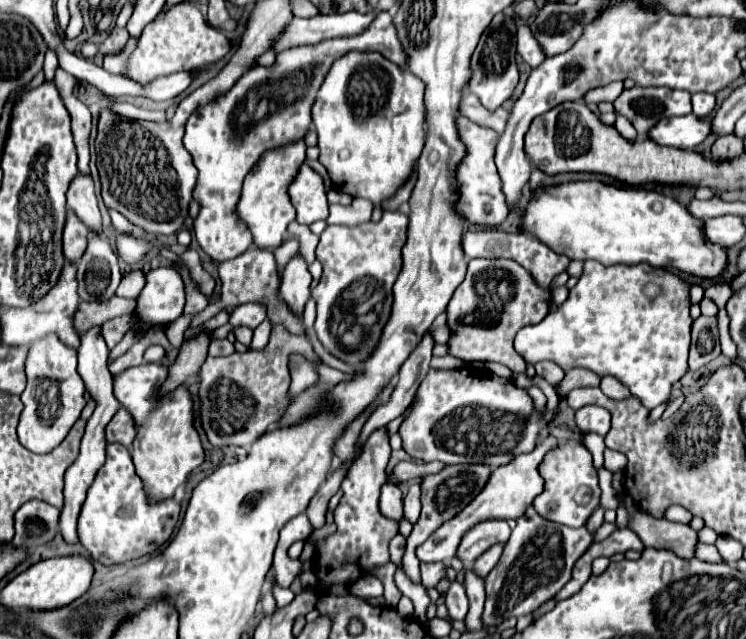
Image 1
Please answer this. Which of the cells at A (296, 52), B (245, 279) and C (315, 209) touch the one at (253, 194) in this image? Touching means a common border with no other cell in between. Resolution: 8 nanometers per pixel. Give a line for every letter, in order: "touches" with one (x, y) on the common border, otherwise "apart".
A: touches (244, 179)
B: touches (263, 248)
C: touches (289, 194)

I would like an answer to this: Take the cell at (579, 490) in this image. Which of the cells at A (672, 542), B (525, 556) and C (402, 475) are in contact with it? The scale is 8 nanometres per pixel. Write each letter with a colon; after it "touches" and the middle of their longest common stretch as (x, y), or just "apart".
A: apart
B: touches (554, 522)
C: apart

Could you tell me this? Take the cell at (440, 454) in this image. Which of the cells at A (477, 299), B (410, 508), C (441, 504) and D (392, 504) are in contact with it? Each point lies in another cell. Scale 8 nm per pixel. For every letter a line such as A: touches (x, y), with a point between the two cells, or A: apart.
A: touches (475, 363)
B: apart
C: touches (470, 463)
D: apart

